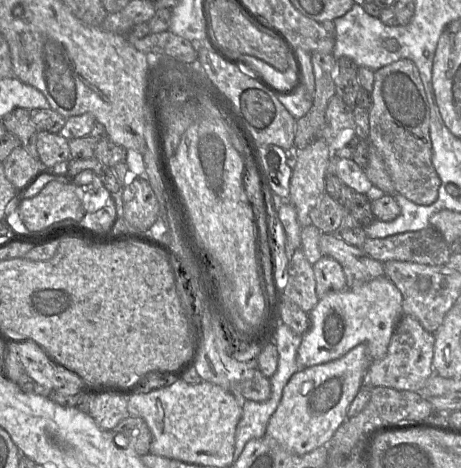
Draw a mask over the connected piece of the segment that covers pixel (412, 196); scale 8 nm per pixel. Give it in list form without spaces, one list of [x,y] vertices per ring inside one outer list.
[[[400,59],[374,74],[367,140],[382,156],[395,192],[415,204],[430,205],[438,197],[441,180],[432,163],[430,105],[420,72],[412,60]]]

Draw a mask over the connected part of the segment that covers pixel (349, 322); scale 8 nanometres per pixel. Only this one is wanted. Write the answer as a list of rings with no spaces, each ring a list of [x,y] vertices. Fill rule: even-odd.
[[[386,276],[358,287],[329,292],[308,313],[310,328],[302,335],[297,362],[300,368],[325,364],[341,358],[359,344],[366,344],[370,365],[386,355],[393,332],[403,315],[402,294]]]

